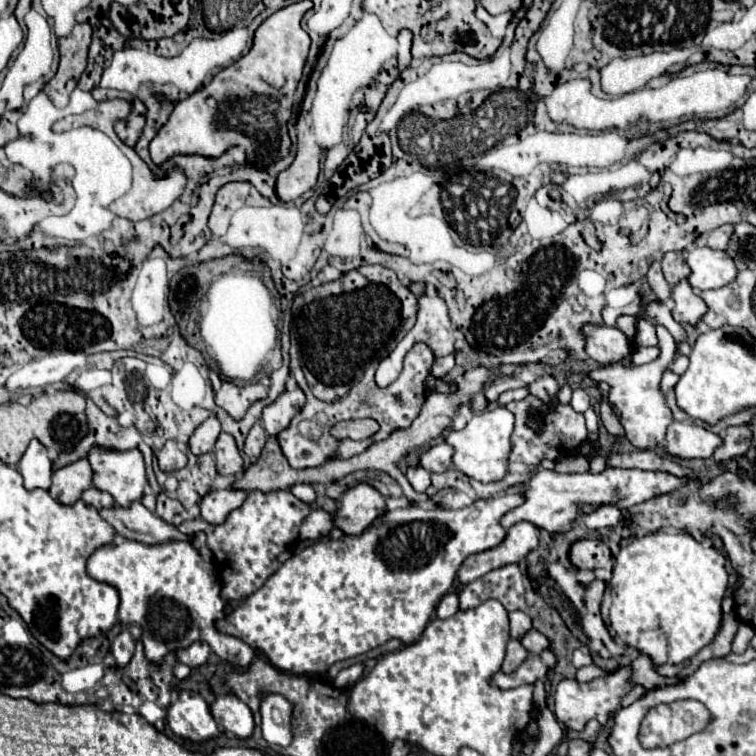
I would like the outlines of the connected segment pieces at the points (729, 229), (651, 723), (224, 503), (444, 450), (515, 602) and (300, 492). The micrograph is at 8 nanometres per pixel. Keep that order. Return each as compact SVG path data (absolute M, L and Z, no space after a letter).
M725 224L721 228L715 228L707 236L707 246L709 248L717 248L717 250L727 250L729 240L731 240L731 234L733 234L733 226L731 224Z
M695 700L659 704L649 710L641 724L639 740L645 748L665 748L703 732L711 724L711 714Z
M229 488L211 492L201 500L201 518L209 524L225 522L227 514L243 504L245 496L247 494L243 490L229 490Z
M447 442L435 444L421 456L421 466L427 468L429 472L445 472L451 468L451 454L453 452L455 450L451 450L451 446L447 446Z
M519 564L497 568L481 576L479 580L467 584L459 596L459 608L461 610L475 608L489 598L499 600L509 612L525 610L525 584Z
M295 484L295 486L291 488L291 492L293 492L301 502L307 502L307 504L313 504L315 498L317 498L311 484Z

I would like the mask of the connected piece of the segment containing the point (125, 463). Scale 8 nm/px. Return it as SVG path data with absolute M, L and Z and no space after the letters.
M93 448L89 452L89 464L93 468L93 486L109 492L117 506L127 508L131 502L143 498L147 476L139 450L113 452Z

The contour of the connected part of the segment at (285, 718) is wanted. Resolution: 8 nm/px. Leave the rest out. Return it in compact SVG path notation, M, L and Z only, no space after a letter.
M269 694L261 702L261 716L263 716L263 738L267 744L289 746L293 740L291 732L291 704L279 696Z

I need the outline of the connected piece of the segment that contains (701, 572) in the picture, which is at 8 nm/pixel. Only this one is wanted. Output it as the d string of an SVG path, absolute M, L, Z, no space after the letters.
M657 530L645 536L635 536L631 542L621 546L621 552L615 558L613 578L609 582L613 600L609 618L617 636L627 646L649 654L657 666L681 664L693 658L719 632L723 618L721 600L729 588L725 564L726 559L715 548L703 548L701 543L687 532L667 534L663 530Z

